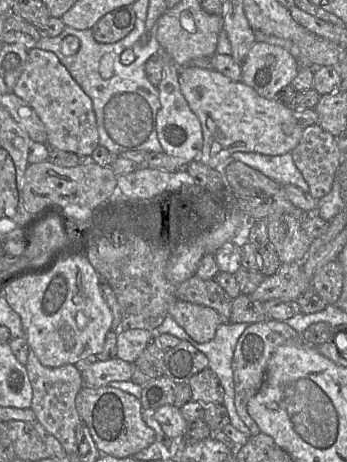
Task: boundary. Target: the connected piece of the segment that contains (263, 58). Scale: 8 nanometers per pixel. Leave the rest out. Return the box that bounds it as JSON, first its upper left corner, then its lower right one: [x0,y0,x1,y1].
[242,41,298,99]

